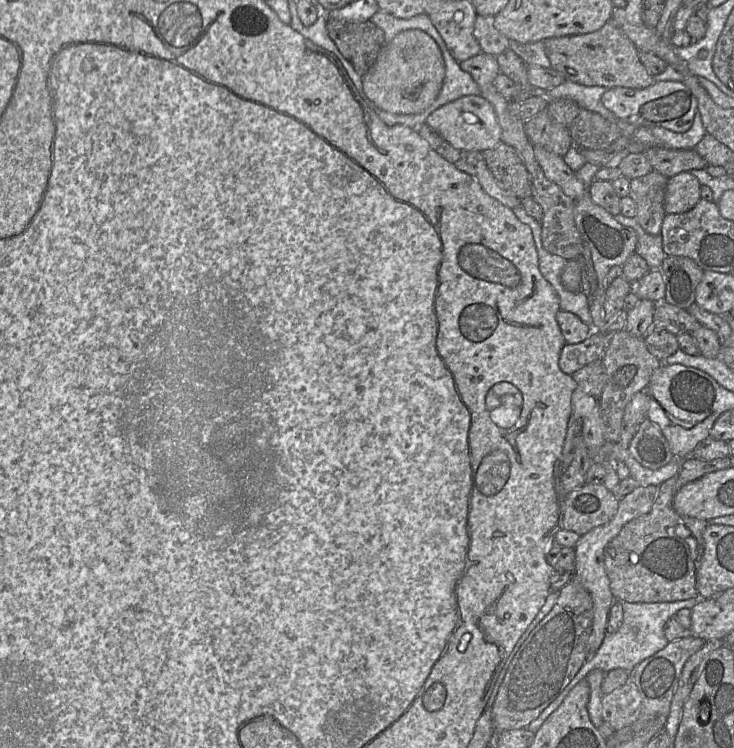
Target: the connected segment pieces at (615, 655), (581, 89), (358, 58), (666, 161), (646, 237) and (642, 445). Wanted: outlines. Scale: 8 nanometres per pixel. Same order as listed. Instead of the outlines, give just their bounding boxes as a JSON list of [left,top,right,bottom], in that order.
[[526,596,701,732],[543,81,634,128],[327,19,386,76],[645,147,708,178],[614,214,667,270],[628,418,676,469]]

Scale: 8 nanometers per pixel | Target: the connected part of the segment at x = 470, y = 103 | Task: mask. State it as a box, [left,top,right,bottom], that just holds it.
[425,95,501,152]

